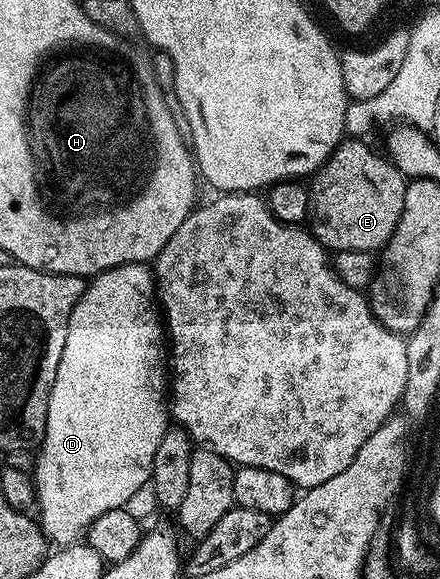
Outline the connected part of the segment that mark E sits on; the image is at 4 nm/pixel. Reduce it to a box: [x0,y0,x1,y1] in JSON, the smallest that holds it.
[308,140,407,251]

